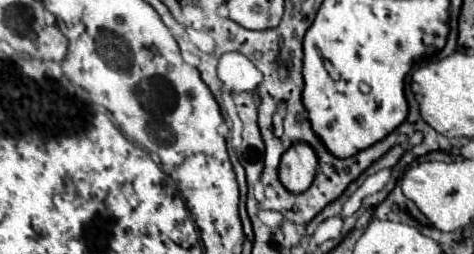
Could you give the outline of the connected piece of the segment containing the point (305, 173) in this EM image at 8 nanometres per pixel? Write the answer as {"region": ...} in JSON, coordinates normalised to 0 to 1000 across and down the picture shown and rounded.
{"region":[[[618,571],[601,594],[593,650],[589,650],[589,713],[593,728],[631,768],[660,720],[669,673],[669,618],[652,571]]]}

